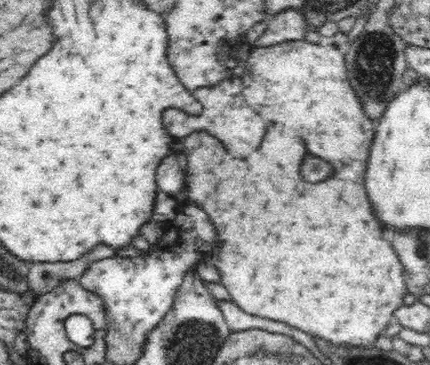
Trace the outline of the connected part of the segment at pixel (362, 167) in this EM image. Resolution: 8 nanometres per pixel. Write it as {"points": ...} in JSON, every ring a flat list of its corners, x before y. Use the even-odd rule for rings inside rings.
{"points":[[329,39,319,44,298,40,277,43,273,46,256,46,253,47,249,58,245,61,244,71,240,78,243,81,243,94,248,105,254,107,254,111,258,115,262,115,262,119,266,123,264,141,252,153,252,157,248,157,248,159,234,157,230,151,226,151,226,147,220,141,216,141,216,138,212,134,208,134,207,131,195,131,182,138,187,156,187,171,185,172,185,185,178,198,190,202,190,205,202,207,216,225,220,245,212,253,209,262,218,270,221,277,220,284,230,292,232,302,247,314,285,323,290,327,309,333,314,338,322,338,322,340,332,342,334,345,374,346,377,337,384,332,388,324,395,322,394,313,397,308,403,306,408,285,405,282,407,275,404,264,400,262,400,258,392,249,391,243,384,239,384,227,374,217,370,199,366,199,364,173,366,173,370,143,374,139,374,121,370,121,366,117,366,113,362,111,362,105,358,101,358,95,350,85,345,55],[300,161,302,161,304,179,312,181,312,183,306,183,304,179,300,179]]}

